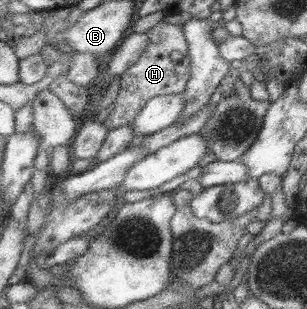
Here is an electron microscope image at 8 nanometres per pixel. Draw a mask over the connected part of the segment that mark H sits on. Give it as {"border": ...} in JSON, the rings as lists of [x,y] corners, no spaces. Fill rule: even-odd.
{"border":[[[158,21],[147,32],[147,46],[144,47],[139,59],[120,75],[119,91],[112,103],[113,110],[102,122],[108,130],[130,124],[151,98],[167,94],[182,94],[185,89],[190,72],[190,57],[182,26]],[[173,51],[181,53],[182,58],[178,62],[172,62],[169,59],[170,52]]]}

